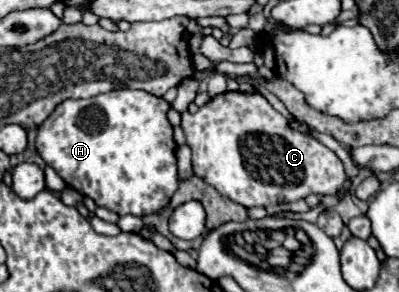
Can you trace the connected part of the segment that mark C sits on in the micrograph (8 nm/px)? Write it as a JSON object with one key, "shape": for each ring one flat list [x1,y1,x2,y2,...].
{"shape":[[226,91,212,97,198,113,180,113,182,131,186,135,186,143,192,149,192,167,194,175,212,185,220,195,244,205,244,207,268,207,282,201,304,199,310,193,318,195,334,195,338,187,346,181,344,163,338,159,334,151,330,151,320,141,306,137,288,127,286,117,282,117,260,93,240,93]]}

